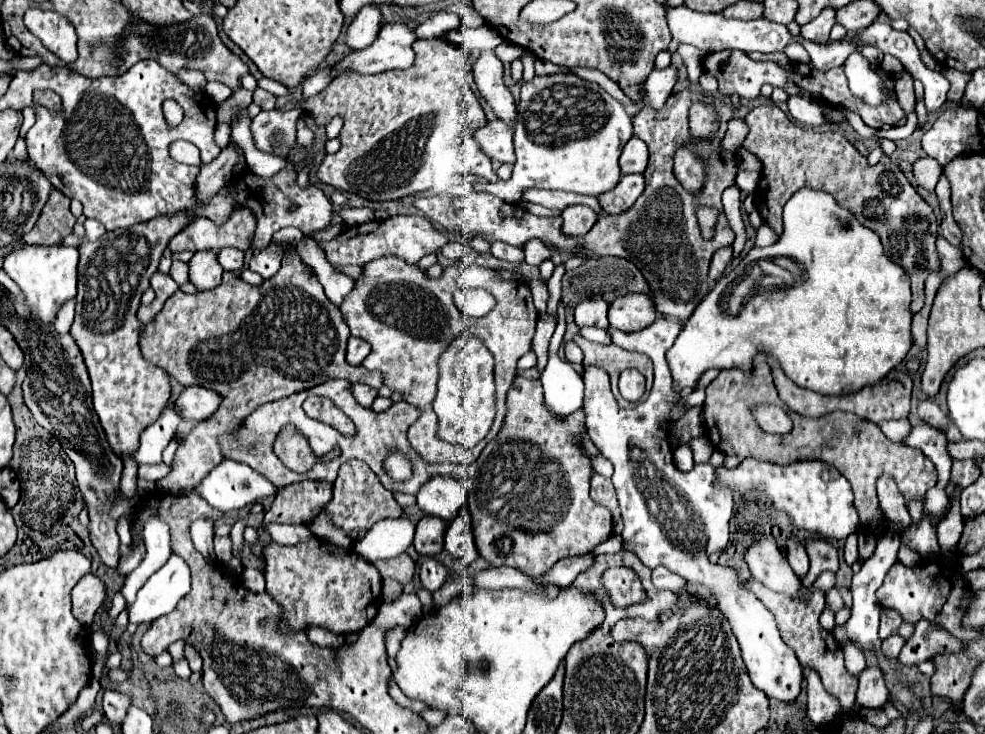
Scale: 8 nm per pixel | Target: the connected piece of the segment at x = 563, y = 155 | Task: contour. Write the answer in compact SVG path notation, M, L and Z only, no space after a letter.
M564 73L534 77L532 81L522 85L520 103L516 107L516 123L514 123L516 163L512 177L504 183L502 181L476 183L472 191L488 193L510 203L520 203L522 193L528 189L560 189L560 191L574 191L574 193L596 197L618 185L620 181L618 157L630 137L632 137L632 119L628 117L624 105L612 99L600 85Z

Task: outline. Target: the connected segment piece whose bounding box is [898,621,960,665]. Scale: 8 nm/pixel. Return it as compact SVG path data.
M920 621L914 633L906 639L906 645L898 655L898 663L916 665L934 657L934 653L944 653L946 649L954 651L960 649L960 645L948 633L942 633L932 625L926 625L926 621Z

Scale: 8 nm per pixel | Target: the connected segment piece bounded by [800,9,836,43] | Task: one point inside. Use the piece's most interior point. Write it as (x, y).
(820, 28)

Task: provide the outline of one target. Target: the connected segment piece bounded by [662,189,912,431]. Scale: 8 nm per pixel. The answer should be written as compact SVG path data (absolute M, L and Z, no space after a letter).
M800 189L798 193L792 195L792 199L786 203L784 207L784 233L780 237L778 243L770 245L770 247L754 247L730 273L726 273L714 287L712 291L706 295L706 299L698 305L698 309L690 315L690 319L684 323L682 327L682 333L676 337L674 345L668 349L666 353L666 361L670 365L670 373L672 373L672 379L674 379L674 389L678 391L678 397L676 401L672 403L670 407L670 415L664 419L662 427L666 431L672 431L676 421L682 417L682 403L686 399L686 395L690 395L696 385L698 385L698 379L702 377L704 371L708 369L732 369L732 367L740 367L744 369L746 373L750 373L752 369L752 357L758 353L758 347L764 347L762 351L772 357L772 359L778 359L784 373L800 387L806 387L806 389L812 389L816 393L822 393L822 395L850 395L850 393L856 393L858 389L866 387L866 385L872 385L872 383L878 383L882 381L896 365L900 365L910 347L912 347L912 333L910 333L910 327L912 327L912 311L910 311L910 279L908 275L904 273L904 269L896 263L892 263L884 251L882 251L882 243L878 239L878 235L870 229L866 229L864 225L858 223L858 219L844 207L840 207L836 203L836 199L830 195L830 193L824 193L824 191L814 191L814 189Z

